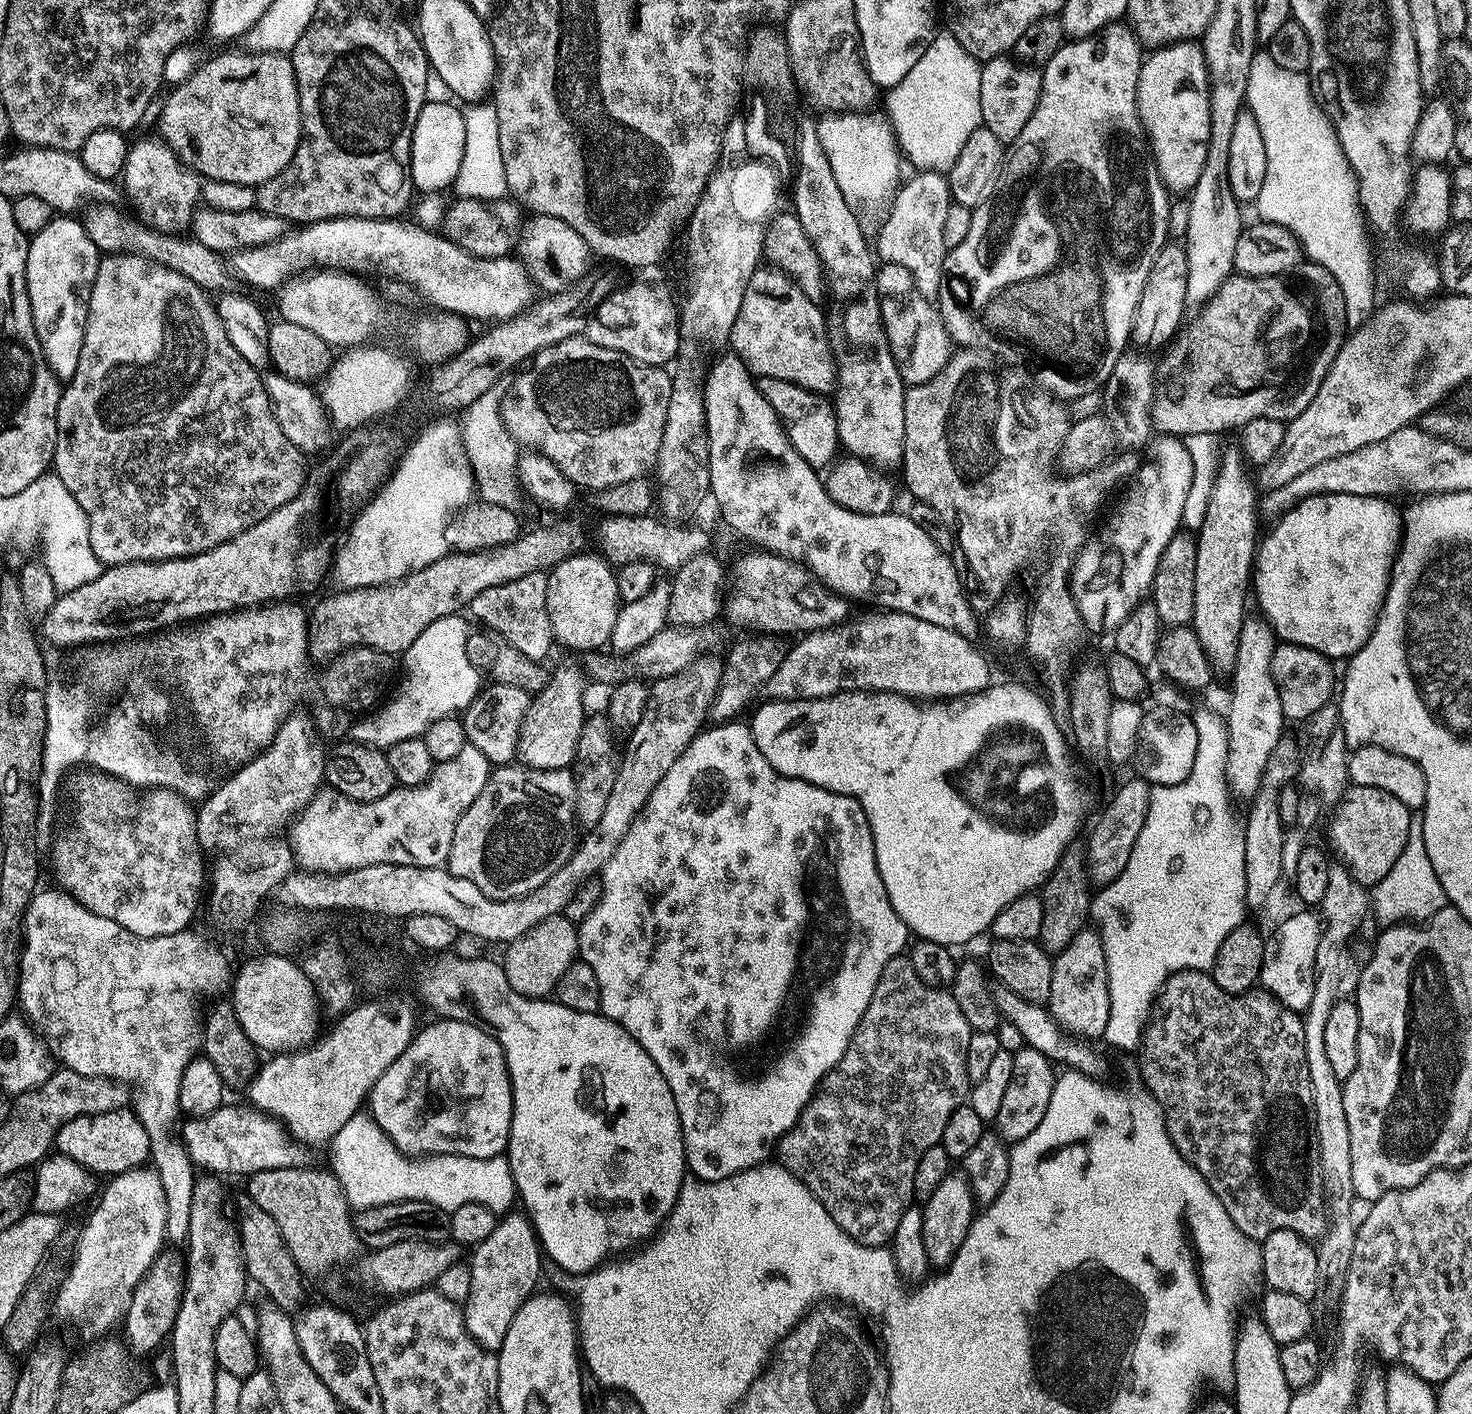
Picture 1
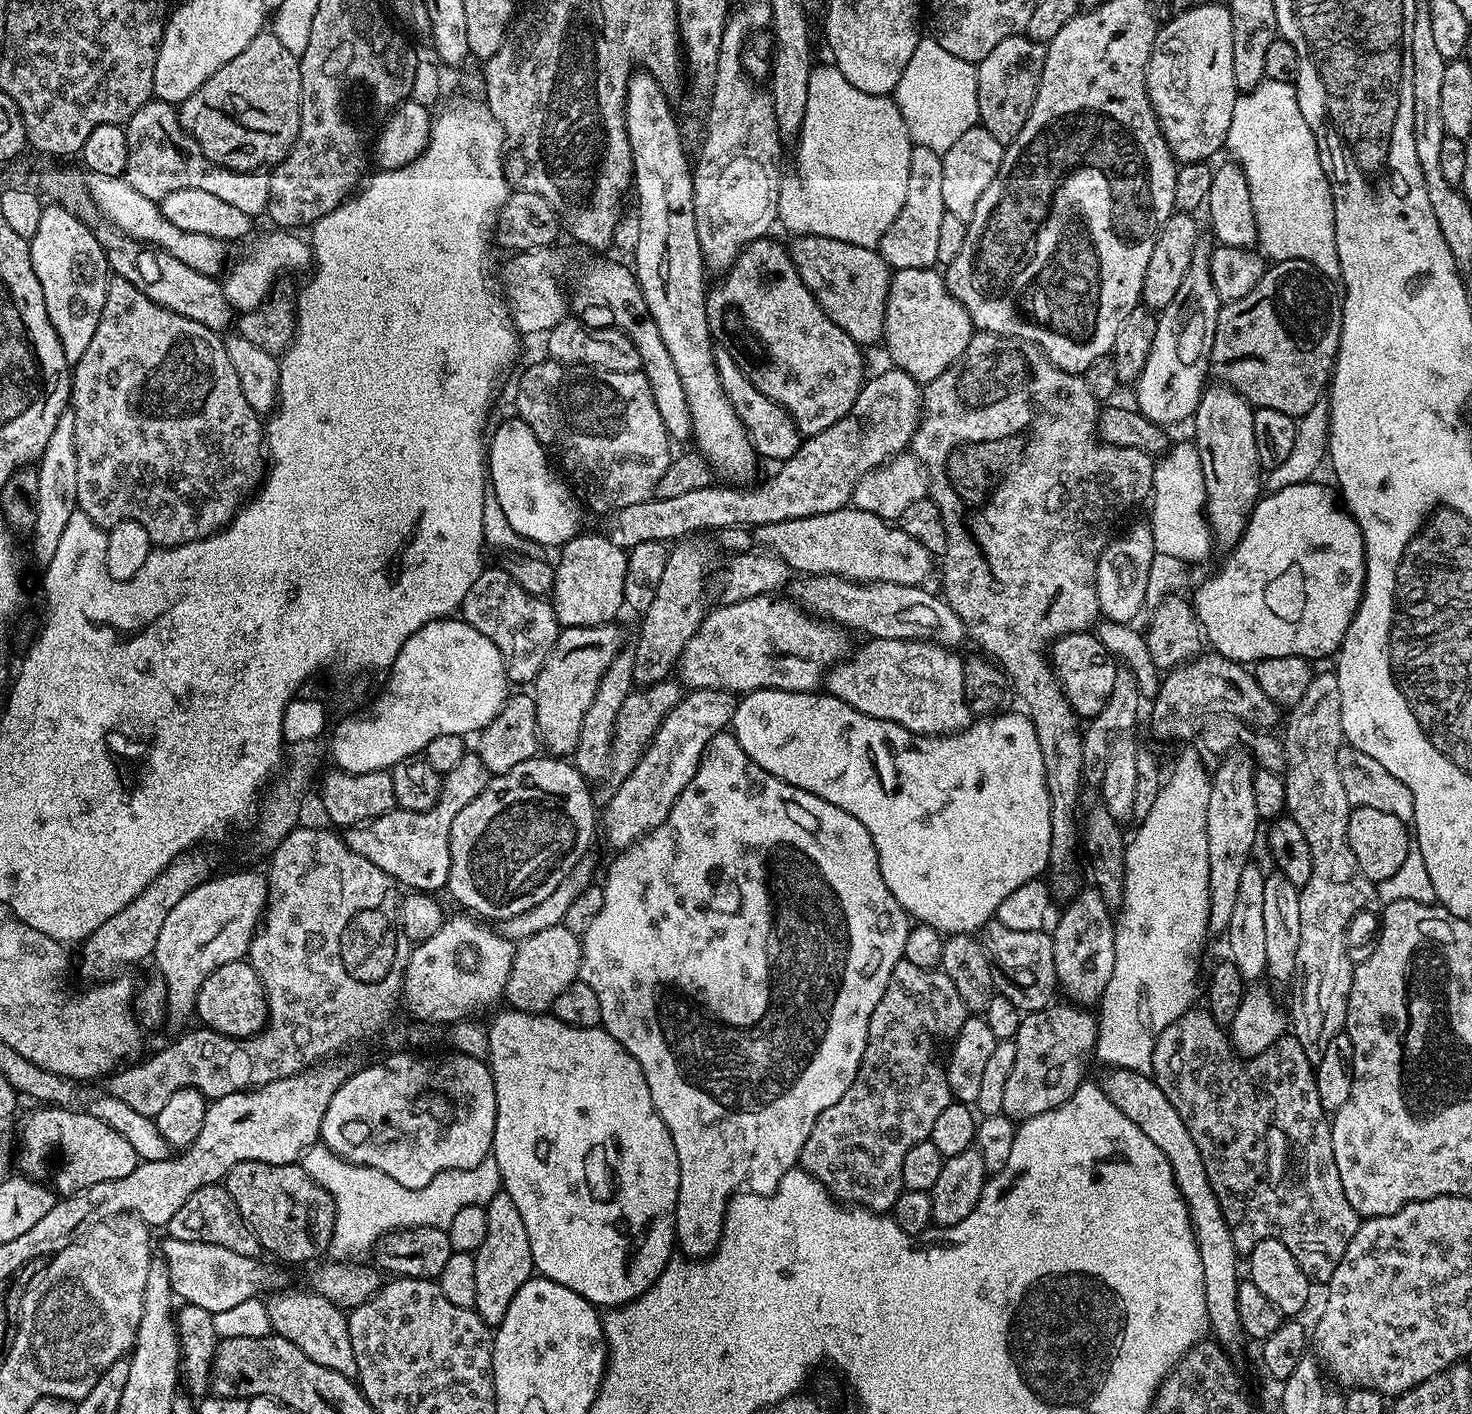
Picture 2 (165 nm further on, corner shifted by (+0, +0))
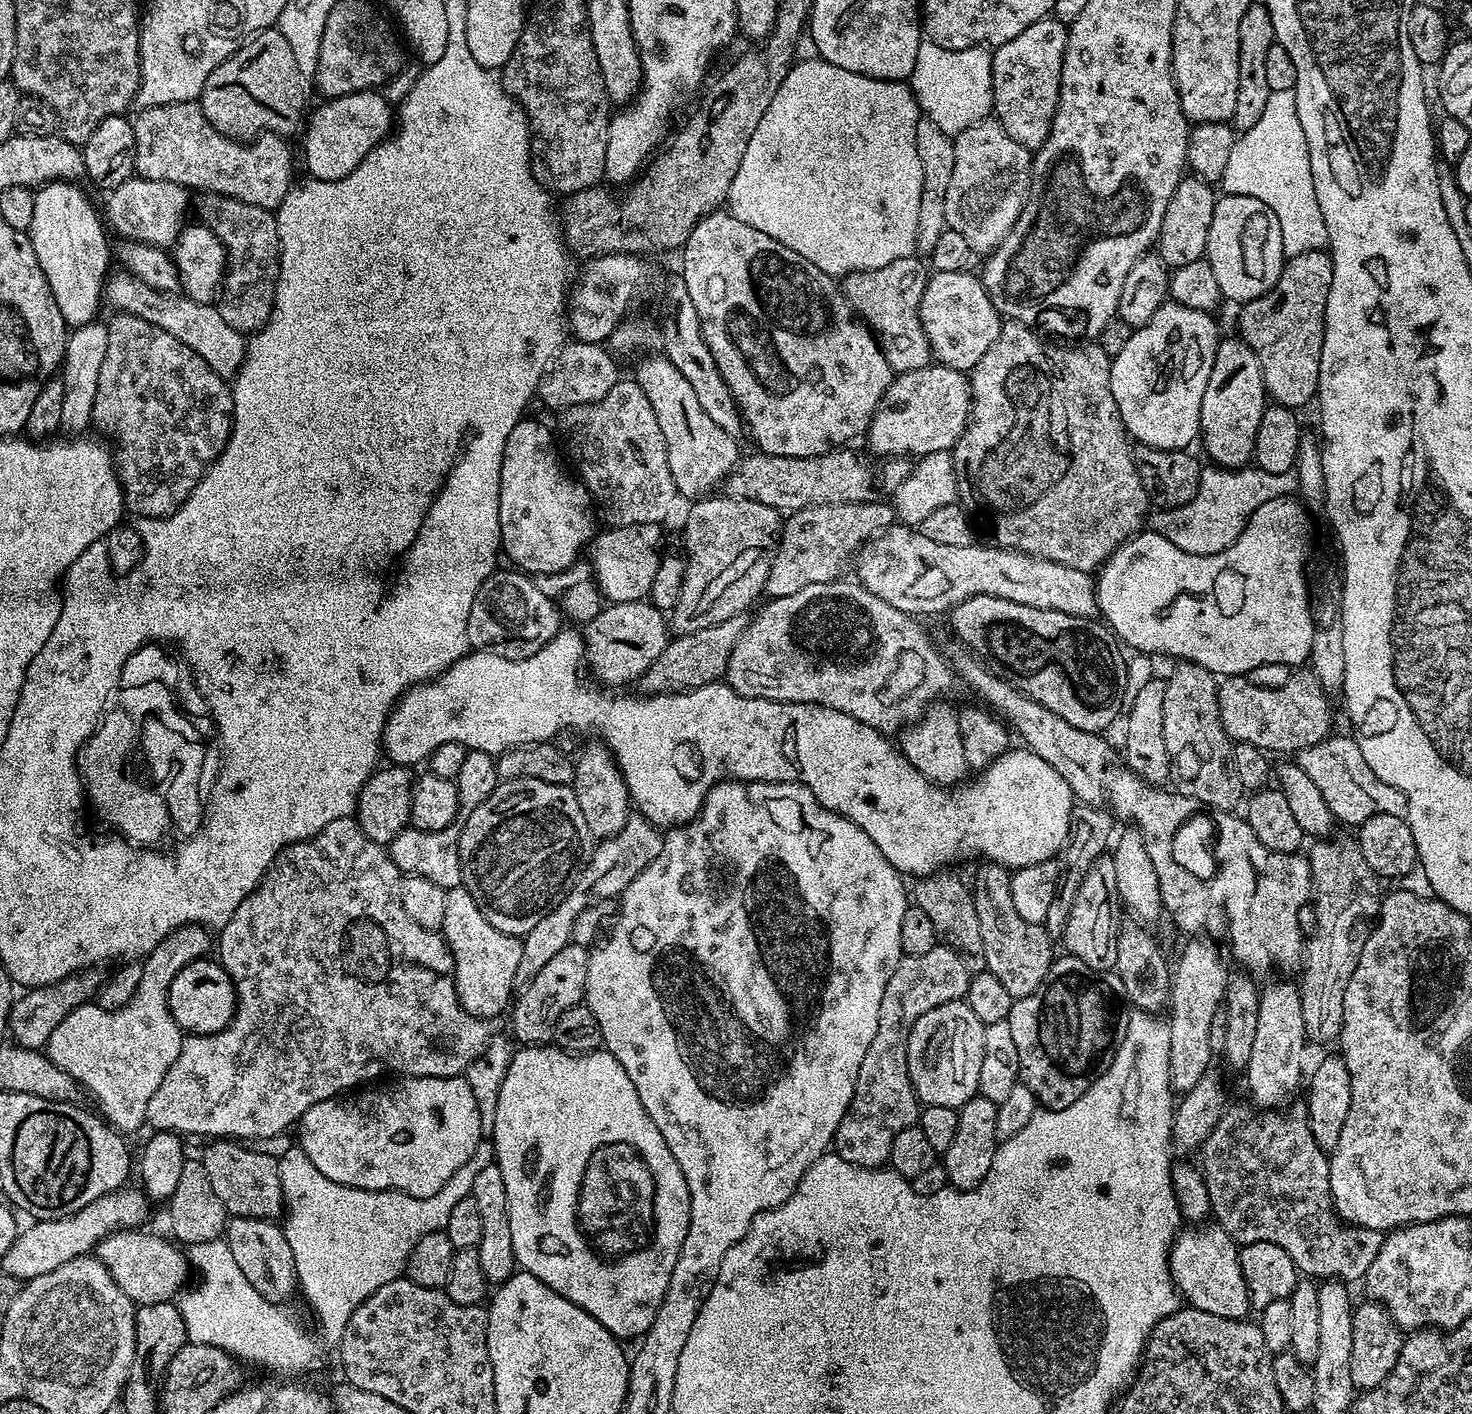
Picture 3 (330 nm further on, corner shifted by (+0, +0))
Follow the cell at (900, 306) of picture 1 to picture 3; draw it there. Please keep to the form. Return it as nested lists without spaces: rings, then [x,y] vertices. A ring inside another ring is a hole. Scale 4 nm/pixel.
[[[933,271],[920,302],[920,322],[932,347],[933,357],[946,368],[967,373],[994,346],[1000,336],[1002,317],[990,302],[983,279],[967,272]]]

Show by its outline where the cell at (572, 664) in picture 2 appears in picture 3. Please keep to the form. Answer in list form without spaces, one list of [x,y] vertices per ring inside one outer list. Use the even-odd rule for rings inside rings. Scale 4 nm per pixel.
[[[647,599],[609,603],[601,607],[598,618],[583,625],[582,635],[587,671],[589,668],[601,685],[616,686],[612,684],[639,681],[644,671],[654,662],[654,658],[658,658],[658,654],[666,650],[670,639],[670,624],[665,613],[655,608]]]

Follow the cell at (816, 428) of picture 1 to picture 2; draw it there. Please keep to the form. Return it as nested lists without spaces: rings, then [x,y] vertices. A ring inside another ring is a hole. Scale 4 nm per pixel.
[[[720,350],[715,353],[715,357],[724,399],[730,402],[730,406],[734,406],[742,426],[748,431],[748,437],[753,448],[756,449],[757,457],[764,459],[765,456],[768,460],[776,460],[775,462],[789,460],[799,450],[802,443],[800,431],[797,430],[796,422],[791,414],[783,406],[766,398],[766,394],[756,389],[754,382],[746,378],[746,374],[740,369],[739,363],[731,352]]]

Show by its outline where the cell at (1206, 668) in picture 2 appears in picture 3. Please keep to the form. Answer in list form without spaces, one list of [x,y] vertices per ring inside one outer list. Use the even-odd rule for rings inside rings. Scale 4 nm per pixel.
[[[1304,670],[1293,671],[1292,677],[1286,682],[1286,686],[1281,688],[1254,686],[1254,682],[1250,682],[1247,675],[1223,677],[1216,689],[1216,697],[1218,698],[1220,721],[1226,734],[1231,736],[1233,741],[1241,744],[1253,744],[1263,748],[1269,754],[1275,754],[1275,752],[1295,754],[1301,752],[1306,746],[1314,746],[1325,740],[1333,731],[1332,704],[1328,701],[1331,700],[1329,693],[1325,692],[1315,671],[1300,671]]]

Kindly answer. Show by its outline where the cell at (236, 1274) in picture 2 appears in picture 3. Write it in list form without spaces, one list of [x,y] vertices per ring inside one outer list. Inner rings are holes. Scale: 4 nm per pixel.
[[[144,1231],[113,1232],[112,1235],[100,1241],[98,1255],[100,1261],[110,1270],[114,1282],[118,1282],[118,1286],[132,1299],[133,1304],[137,1306],[166,1304],[177,1294],[185,1291],[189,1283],[187,1280],[188,1272],[190,1273],[190,1261],[171,1239],[163,1240],[162,1237],[155,1236],[152,1232]]]

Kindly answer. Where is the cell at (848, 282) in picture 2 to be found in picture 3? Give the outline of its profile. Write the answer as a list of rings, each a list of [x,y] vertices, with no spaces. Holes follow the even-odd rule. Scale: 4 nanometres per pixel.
[[[915,255],[898,258],[890,266],[869,272],[850,272],[842,280],[842,291],[857,316],[872,329],[893,373],[922,370],[933,359],[932,347],[920,322],[920,302],[930,272],[925,261]]]

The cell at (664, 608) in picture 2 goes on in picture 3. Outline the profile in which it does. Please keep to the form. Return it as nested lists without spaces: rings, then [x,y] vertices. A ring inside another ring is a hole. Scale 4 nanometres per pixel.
[[[712,494],[697,499],[693,504],[696,505],[689,510],[688,517],[684,520],[682,552],[686,563],[682,594],[678,594],[678,602],[670,613],[670,628],[676,636],[694,634],[694,630],[706,630],[706,626],[714,626],[718,622],[726,622],[726,618],[747,613],[747,608],[761,599],[759,596],[764,592],[764,583],[770,574],[772,557],[776,555],[778,533],[782,527],[781,513],[770,506],[762,506],[762,502]]]

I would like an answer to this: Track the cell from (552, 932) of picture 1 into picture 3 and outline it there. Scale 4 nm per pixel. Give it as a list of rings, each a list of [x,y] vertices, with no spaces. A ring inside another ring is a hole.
[[[568,943],[550,962],[536,974],[532,980],[519,989],[514,1003],[511,1005],[512,1032],[519,1043],[524,1046],[543,1044],[553,1039],[558,1018],[575,1004],[581,1003],[586,986],[586,966],[588,965],[589,949],[582,944]]]

